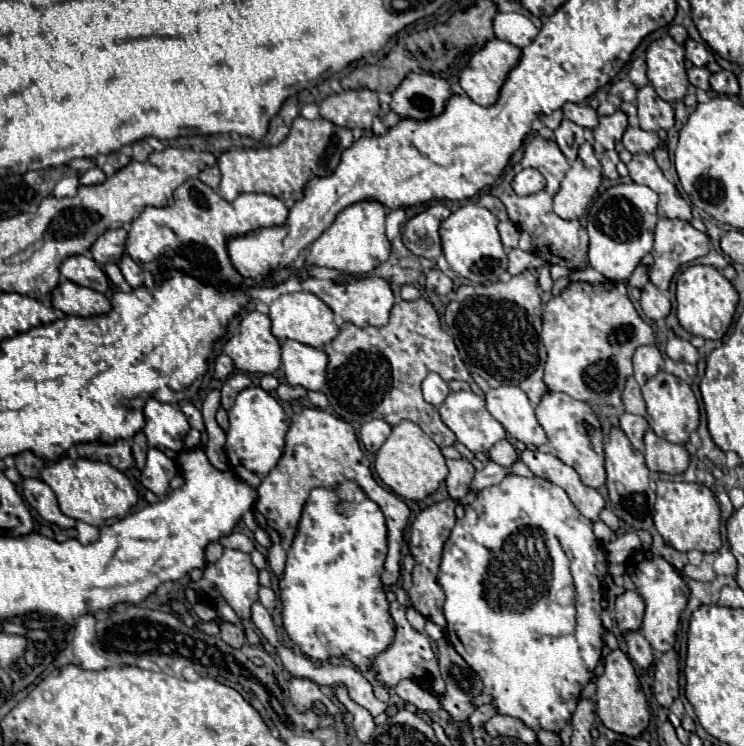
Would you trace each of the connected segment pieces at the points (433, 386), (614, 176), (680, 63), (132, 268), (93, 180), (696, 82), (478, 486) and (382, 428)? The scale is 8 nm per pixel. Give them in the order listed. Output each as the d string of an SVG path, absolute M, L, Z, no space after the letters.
M430 372L424 382L422 382L422 394L424 394L424 400L432 406L440 406L448 394L450 394L450 386L448 382L444 382L436 372Z
M612 150L610 154L602 154L600 156L600 164L602 164L602 172L604 172L604 176L606 178L610 178L610 180L618 180L618 172L616 172L616 164L618 164L620 160L618 160L618 154Z
M658 38L646 51L647 77L666 102L678 102L688 90L685 49L674 38Z
M128 254L122 256L122 260L120 260L120 270L122 270L126 282L128 282L132 288L140 288L140 286L142 286L142 282L144 282L142 270L140 270L140 266L138 266Z
M90 168L90 170L86 170L84 174L80 174L80 184L86 184L86 186L100 184L100 182L104 182L104 180L106 180L106 176L104 176L104 172L102 172L100 168Z
M690 68L688 70L688 76L690 76L690 84L696 86L696 88L702 88L702 90L710 90L710 84L708 84L708 78L710 78L710 70L708 68Z
M488 460L486 466L484 466L484 470L480 470L480 472L474 474L474 478L472 478L468 490L470 490L470 492L474 492L474 490L484 490L484 488L488 488L488 486L492 486L492 484L498 484L506 474L510 474L510 470L508 470L506 466L500 466L500 464L496 464L496 462Z
M370 420L366 424L362 424L360 428L360 440L364 444L364 448L372 454L376 454L380 450L380 446L386 442L386 438L390 436L390 424L384 420Z

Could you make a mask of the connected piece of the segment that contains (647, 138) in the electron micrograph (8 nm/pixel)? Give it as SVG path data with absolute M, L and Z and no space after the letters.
M626 128L622 136L622 144L632 154L638 154L638 152L652 154L654 148L660 144L660 138L656 132L646 132L642 128Z

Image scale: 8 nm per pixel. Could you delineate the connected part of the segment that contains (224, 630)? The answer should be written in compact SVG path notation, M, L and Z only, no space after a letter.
M220 622L220 636L232 648L242 648L246 644L246 636L244 636L242 628L238 628L238 626L230 624L230 622Z

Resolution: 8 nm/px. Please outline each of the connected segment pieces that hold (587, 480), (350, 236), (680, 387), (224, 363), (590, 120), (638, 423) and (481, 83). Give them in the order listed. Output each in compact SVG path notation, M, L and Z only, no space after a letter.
M550 392L536 406L536 418L542 424L550 444L556 448L556 456L578 472L582 484L590 488L600 488L606 482L604 432L602 432L600 420L594 414L594 410L586 402L574 400L568 394Z
M362 200L344 208L336 216L334 224L310 244L306 266L334 268L334 270L340 270L344 274L354 274L354 276L368 274L380 262L386 262L390 256L390 240L386 238L384 218L386 218L384 204L376 200Z
M658 372L654 378L650 378L642 386L642 396L648 406L648 416L652 418L652 430L656 436L662 436L664 440L672 444L686 444L690 440L690 434L698 428L700 424L700 408L694 392L690 390L688 384L678 380L674 374Z
M218 354L214 358L214 378L218 380L226 380L230 374L234 372L234 364L226 354Z
M564 104L562 112L564 112L564 118L576 122L582 128L594 130L598 126L598 114L588 104Z
M624 412L620 416L620 428L626 432L626 436L632 442L632 446L636 450L644 452L644 434L646 434L646 430L650 430L650 424L646 422L646 418Z
M490 40L462 70L460 86L476 104L492 106L498 100L508 72L518 64L520 56L520 48L502 40Z

